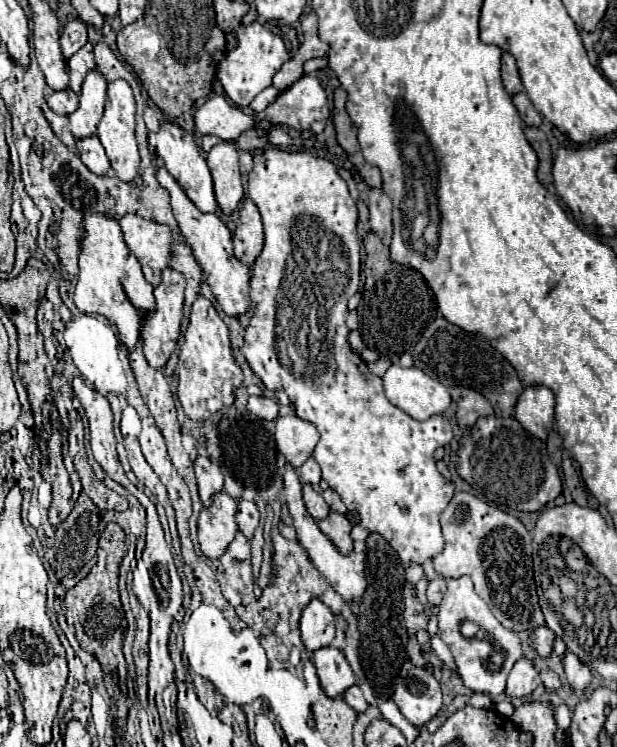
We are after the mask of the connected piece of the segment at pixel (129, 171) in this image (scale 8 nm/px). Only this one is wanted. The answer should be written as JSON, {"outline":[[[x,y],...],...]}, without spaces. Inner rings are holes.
{"outline":[[[116,80],[108,84],[108,98],[106,98],[106,110],[102,116],[102,122],[98,124],[98,138],[106,150],[106,156],[112,164],[114,174],[122,180],[122,182],[130,182],[134,180],[134,176],[138,174],[138,164],[140,164],[140,156],[138,156],[138,148],[136,148],[136,136],[134,136],[134,96],[132,96],[132,88],[128,86],[128,82],[124,80]]]}

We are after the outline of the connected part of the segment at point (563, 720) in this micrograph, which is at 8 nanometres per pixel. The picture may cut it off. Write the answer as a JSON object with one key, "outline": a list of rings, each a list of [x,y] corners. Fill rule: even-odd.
{"outline":[[[560,704],[560,706],[556,708],[556,722],[560,729],[569,728],[572,718],[570,718],[570,710],[568,710],[566,704]]]}

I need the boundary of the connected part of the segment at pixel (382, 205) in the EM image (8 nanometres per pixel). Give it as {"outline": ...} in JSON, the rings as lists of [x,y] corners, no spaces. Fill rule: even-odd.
{"outline":[[[370,188],[368,208],[370,208],[370,230],[376,232],[386,246],[390,246],[390,240],[392,240],[392,202],[382,188]]]}

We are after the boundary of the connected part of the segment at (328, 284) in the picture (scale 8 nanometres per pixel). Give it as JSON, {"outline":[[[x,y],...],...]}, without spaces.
{"outline":[[[270,148],[266,152],[258,152],[254,154],[254,168],[248,174],[248,196],[254,200],[254,204],[260,210],[262,222],[264,222],[264,250],[260,252],[260,256],[254,262],[254,270],[252,270],[252,278],[250,278],[250,324],[244,332],[244,356],[248,366],[252,368],[252,372],[264,382],[264,386],[268,390],[274,388],[284,388],[284,392],[288,394],[294,412],[302,418],[312,422],[318,432],[320,432],[320,440],[316,444],[314,450],[314,460],[320,464],[322,468],[322,478],[328,482],[328,486],[340,494],[344,506],[350,512],[358,512],[360,516],[360,526],[368,528],[370,532],[378,532],[382,534],[390,546],[398,552],[400,560],[404,566],[408,564],[422,564],[426,558],[434,558],[438,552],[442,552],[444,540],[440,534],[440,524],[438,524],[438,516],[440,512],[448,506],[450,498],[454,496],[454,484],[448,482],[446,478],[442,478],[436,470],[436,460],[434,460],[434,452],[438,446],[448,446],[452,440],[452,428],[450,422],[444,416],[432,416],[424,422],[418,422],[414,418],[410,418],[406,412],[402,412],[400,408],[396,408],[386,396],[384,396],[384,388],[382,388],[382,380],[378,376],[368,374],[368,368],[364,364],[364,374],[360,372],[360,356],[352,354],[350,344],[348,344],[348,328],[346,328],[346,316],[348,316],[348,298],[352,298],[358,292],[358,284],[360,284],[360,242],[358,242],[358,234],[356,234],[356,224],[358,224],[358,208],[356,202],[350,198],[346,182],[340,178],[336,166],[332,162],[328,162],[326,158],[318,158],[312,156],[310,152],[284,152],[280,148]]]}

